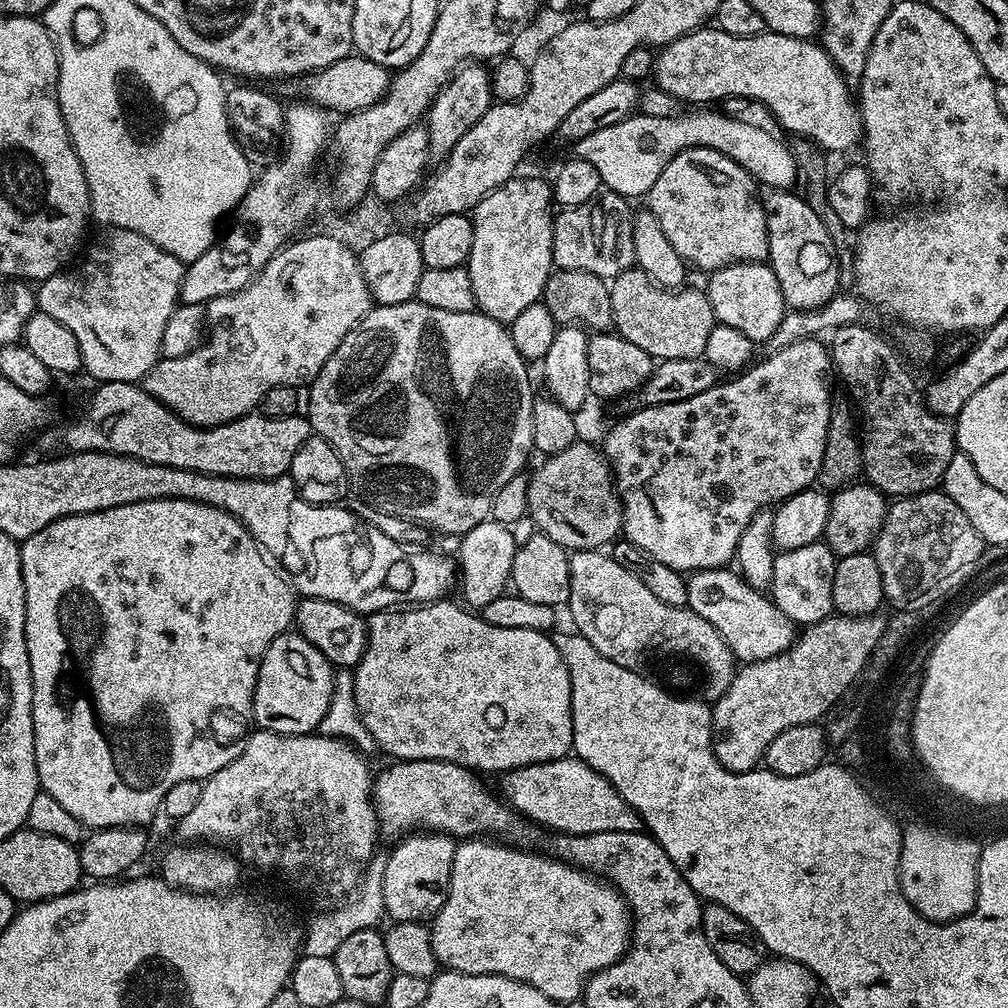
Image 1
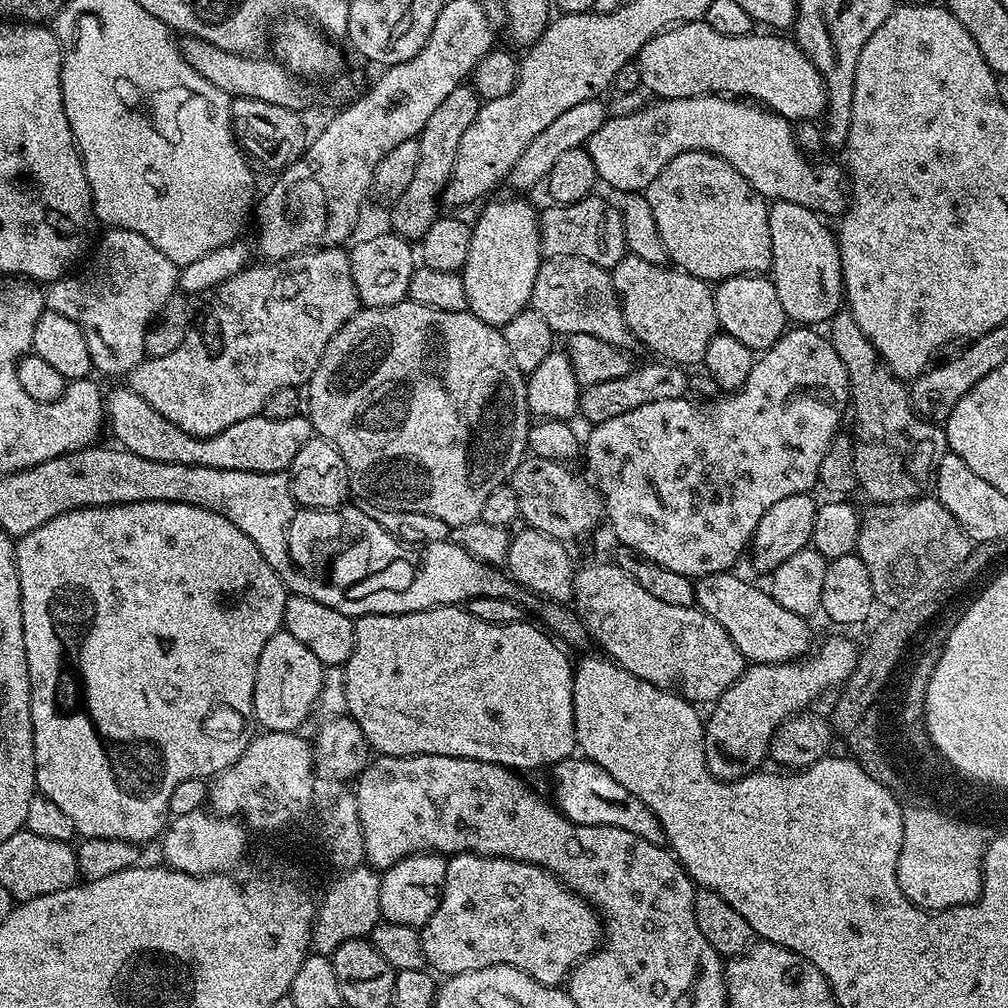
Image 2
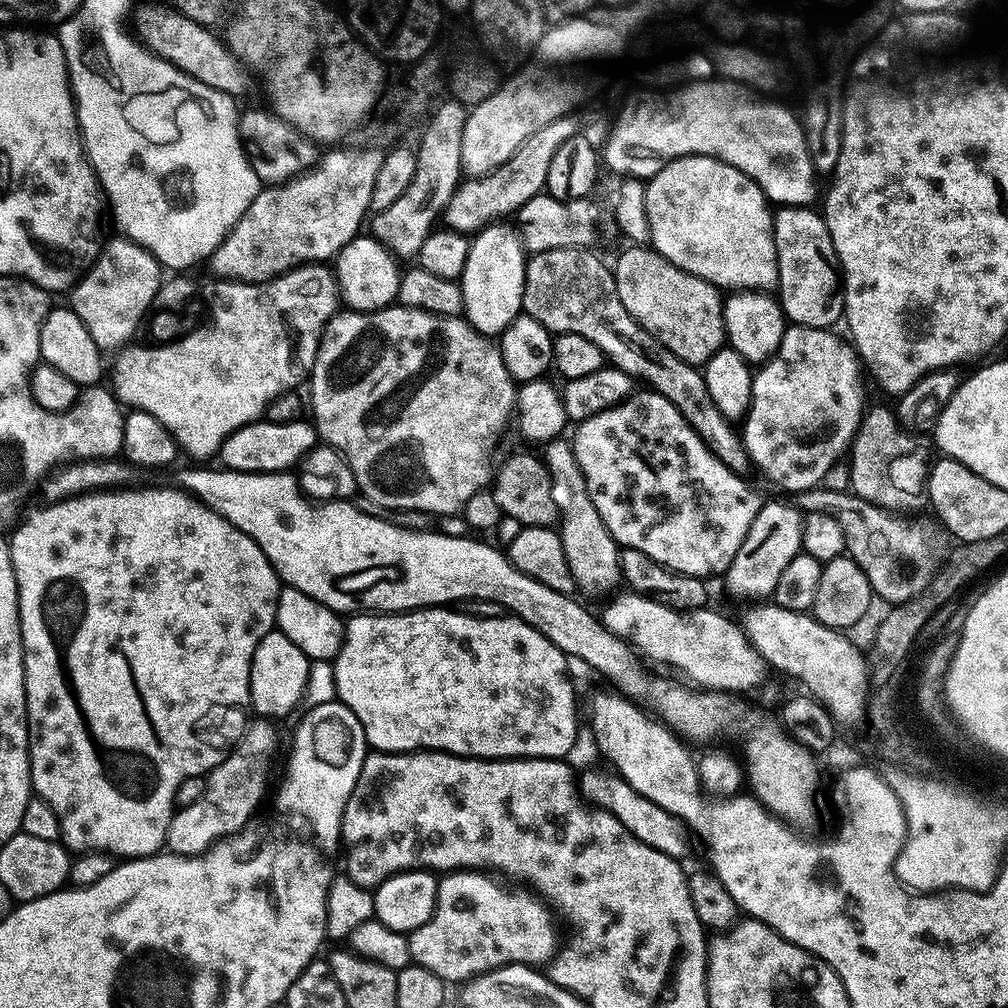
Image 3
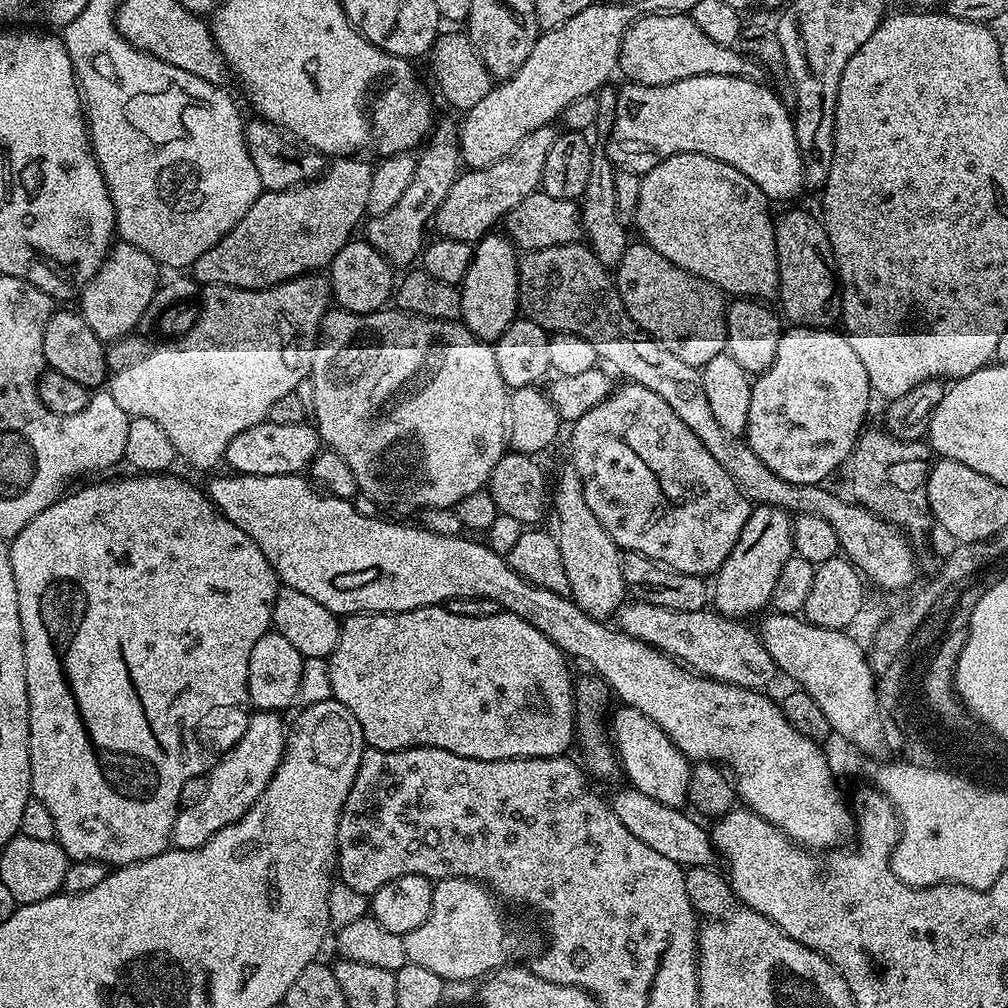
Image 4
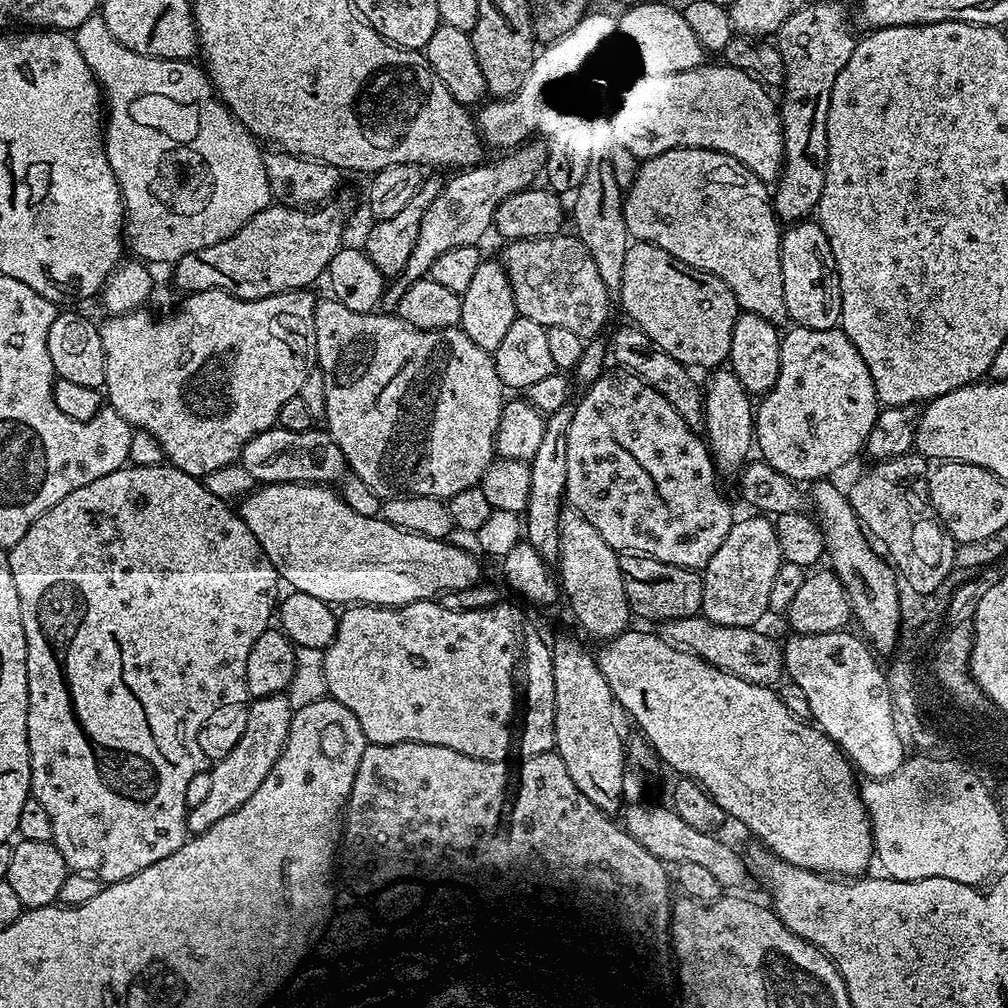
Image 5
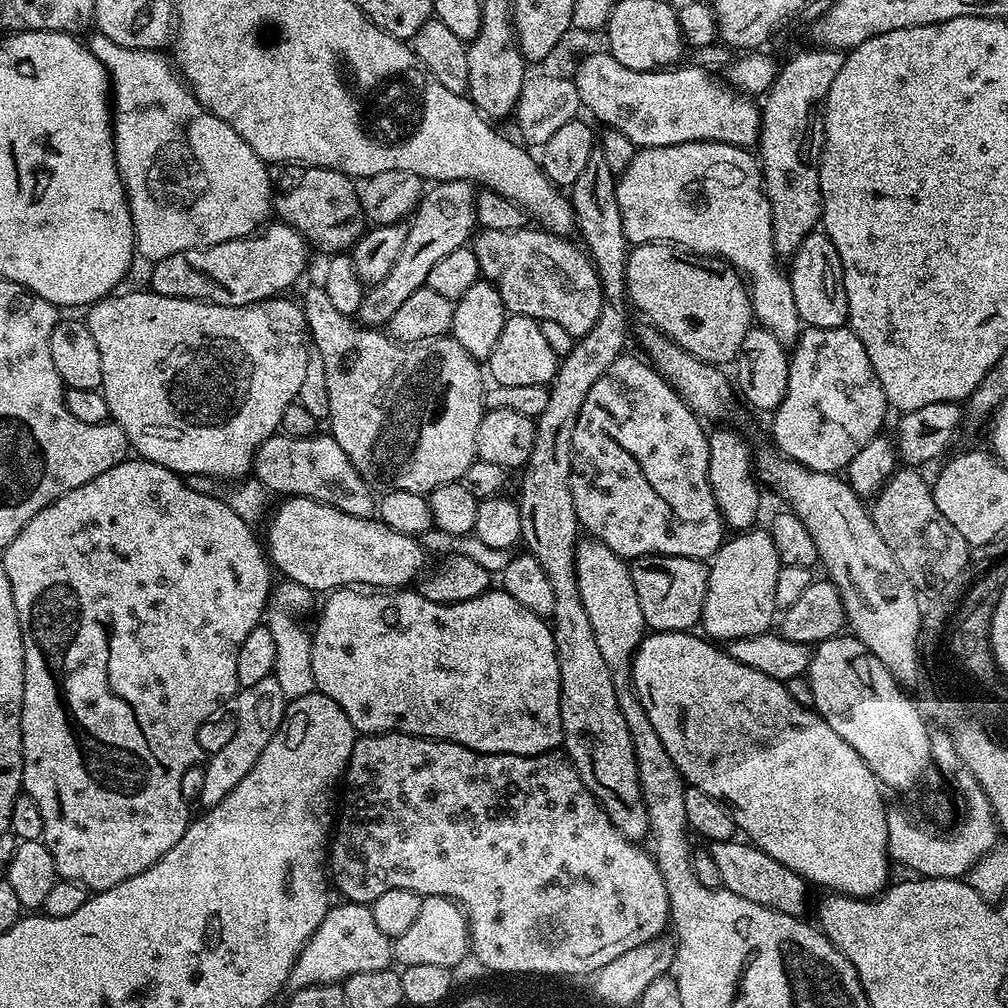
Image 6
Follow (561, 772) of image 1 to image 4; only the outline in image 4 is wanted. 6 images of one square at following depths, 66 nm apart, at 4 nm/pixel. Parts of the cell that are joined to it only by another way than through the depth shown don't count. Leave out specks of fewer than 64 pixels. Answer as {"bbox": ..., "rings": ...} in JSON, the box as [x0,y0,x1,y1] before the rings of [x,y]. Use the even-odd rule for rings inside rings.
{"bbox":[610,786,714,866],"rings":[[[624,786],[624,789],[613,800],[610,800],[610,806],[614,810],[614,814],[618,814],[622,826],[626,826],[626,830],[630,830],[630,834],[634,834],[634,838],[646,842],[646,846],[650,846],[650,850],[658,850],[658,854],[670,858],[675,864],[691,866],[713,863],[714,845],[709,829],[695,824],[684,813],[684,810],[658,802],[654,798],[650,798],[650,794],[642,794],[631,786]]]}

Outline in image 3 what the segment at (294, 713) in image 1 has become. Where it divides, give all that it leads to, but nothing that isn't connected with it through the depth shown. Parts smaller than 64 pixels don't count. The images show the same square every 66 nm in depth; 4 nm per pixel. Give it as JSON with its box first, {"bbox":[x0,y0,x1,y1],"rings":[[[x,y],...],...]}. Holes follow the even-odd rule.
{"bbox":[250,630,310,718],"rings":[[[273,630],[258,642],[258,650],[254,650],[254,658],[250,666],[250,694],[252,710],[260,718],[277,718],[288,716],[304,700],[304,692],[308,689],[308,672],[310,661],[286,634]]]}

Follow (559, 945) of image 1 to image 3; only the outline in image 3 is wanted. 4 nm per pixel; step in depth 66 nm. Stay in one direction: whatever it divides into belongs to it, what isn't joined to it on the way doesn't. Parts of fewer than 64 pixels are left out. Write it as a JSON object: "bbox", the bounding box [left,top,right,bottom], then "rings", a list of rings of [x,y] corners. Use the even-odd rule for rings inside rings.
{"bbox":[407,870,561,982],"rings":[[[457,870],[439,877],[436,909],[430,922],[407,933],[413,964],[422,965],[446,982],[467,982],[473,976],[493,972],[506,964],[544,966],[556,956],[561,941],[559,942],[560,936],[556,933],[556,924],[552,921],[553,909],[535,891],[524,886],[507,888],[495,879],[499,880],[484,870]]]}

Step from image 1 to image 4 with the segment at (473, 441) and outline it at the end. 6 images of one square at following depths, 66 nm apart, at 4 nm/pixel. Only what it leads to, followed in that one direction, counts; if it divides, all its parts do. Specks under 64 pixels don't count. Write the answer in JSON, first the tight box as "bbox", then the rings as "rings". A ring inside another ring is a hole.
{"bbox":[310,310,510,510],"rings":[[[329,310],[320,324],[320,338],[316,353],[312,359],[313,377],[320,381],[312,388],[310,408],[314,416],[314,427],[320,439],[331,451],[345,460],[346,466],[353,472],[357,489],[363,491],[372,500],[380,504],[409,504],[416,510],[427,508],[455,509],[466,494],[481,491],[487,485],[494,466],[504,457],[506,437],[508,435],[508,417],[510,415],[510,389],[502,374],[498,374],[498,358],[491,343],[480,340],[463,323],[455,320],[431,320],[425,316],[414,316],[410,312],[399,310],[381,310],[378,312],[346,312]]]}

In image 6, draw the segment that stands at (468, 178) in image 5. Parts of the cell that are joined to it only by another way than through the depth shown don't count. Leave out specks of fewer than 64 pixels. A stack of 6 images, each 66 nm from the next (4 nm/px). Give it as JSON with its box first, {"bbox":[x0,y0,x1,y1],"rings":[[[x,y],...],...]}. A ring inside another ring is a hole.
{"bbox":[358,180,478,326],"rings":[[[441,180],[433,183],[425,191],[420,198],[419,208],[412,213],[407,221],[406,246],[402,246],[402,254],[398,254],[398,262],[394,262],[390,274],[386,274],[386,278],[382,282],[371,285],[364,293],[364,301],[358,313],[360,323],[369,326],[387,325],[388,320],[394,314],[394,310],[398,310],[398,306],[402,306],[402,302],[406,302],[406,298],[410,298],[410,294],[414,294],[414,290],[427,285],[431,268],[439,260],[446,258],[446,254],[451,254],[454,250],[465,247],[473,239],[478,228],[476,222],[476,193],[477,189],[466,180]]]}

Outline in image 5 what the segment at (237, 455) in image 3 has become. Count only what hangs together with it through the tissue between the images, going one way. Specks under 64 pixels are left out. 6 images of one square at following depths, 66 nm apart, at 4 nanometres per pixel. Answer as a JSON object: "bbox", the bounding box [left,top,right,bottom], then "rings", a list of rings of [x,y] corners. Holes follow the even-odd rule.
{"bbox":[239,426,346,485],"rings":[[[273,426],[260,432],[240,451],[239,463],[250,472],[256,482],[266,484],[322,484],[335,485],[335,480],[346,476],[342,450],[332,441],[327,431],[316,432],[310,427],[305,432]]]}

